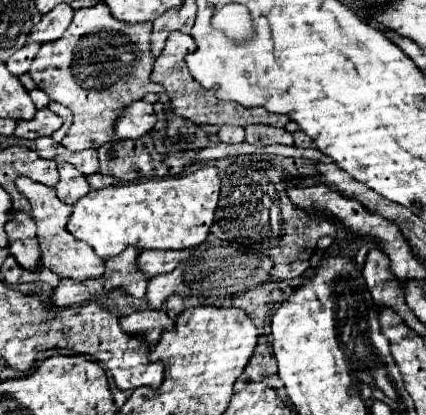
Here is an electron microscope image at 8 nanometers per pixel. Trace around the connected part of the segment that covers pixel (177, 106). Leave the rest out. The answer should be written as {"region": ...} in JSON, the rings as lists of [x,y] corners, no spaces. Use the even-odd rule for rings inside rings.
{"region":[[[172,32],[166,40],[166,46],[160,54],[160,58],[154,62],[154,70],[150,80],[156,84],[162,84],[166,88],[166,94],[170,98],[170,104],[174,106],[174,114],[182,116],[186,120],[192,120],[194,124],[216,124],[216,126],[224,126],[224,124],[232,124],[232,126],[250,126],[250,124],[270,124],[270,126],[280,126],[284,128],[288,124],[288,118],[282,114],[270,114],[264,108],[256,106],[256,108],[244,108],[240,104],[234,102],[222,102],[214,96],[214,92],[206,92],[188,72],[186,64],[184,64],[184,56],[194,52],[196,44],[194,38],[190,34],[184,32]]]}

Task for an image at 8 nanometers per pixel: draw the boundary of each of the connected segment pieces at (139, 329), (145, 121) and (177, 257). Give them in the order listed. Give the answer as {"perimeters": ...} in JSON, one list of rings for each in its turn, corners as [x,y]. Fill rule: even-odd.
{"perimeters":[[[[138,310],[120,318],[122,330],[132,336],[142,336],[148,344],[156,344],[164,330],[170,330],[174,322],[166,316],[164,310]]],[[[140,100],[130,104],[122,116],[116,122],[116,134],[118,138],[142,138],[144,134],[152,132],[152,128],[156,126],[158,118],[154,112],[154,106]]],[[[142,250],[136,258],[138,270],[144,272],[146,278],[154,278],[158,274],[172,272],[182,260],[190,256],[190,250],[174,252],[174,250]]]]}

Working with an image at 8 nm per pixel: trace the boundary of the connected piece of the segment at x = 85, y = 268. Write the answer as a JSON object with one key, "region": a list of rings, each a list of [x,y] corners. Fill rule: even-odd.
{"region":[[[18,178],[16,180],[16,188],[30,200],[32,204],[32,218],[38,226],[38,240],[40,240],[40,250],[42,250],[42,264],[46,268],[50,268],[52,272],[56,272],[60,278],[72,278],[76,282],[82,280],[90,280],[96,276],[102,276],[104,272],[104,260],[100,260],[100,256],[94,254],[94,250],[86,244],[76,240],[68,230],[66,230],[66,222],[68,216],[72,212],[72,206],[66,206],[54,192],[54,188],[42,186],[30,178]]]}

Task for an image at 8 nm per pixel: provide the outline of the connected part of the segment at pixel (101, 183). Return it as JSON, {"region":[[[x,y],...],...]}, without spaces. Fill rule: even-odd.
{"region":[[[102,174],[86,176],[86,180],[88,180],[88,184],[90,184],[92,188],[104,188],[104,186],[110,186],[110,184],[118,184],[116,178],[112,178],[112,176],[102,176]]]}

